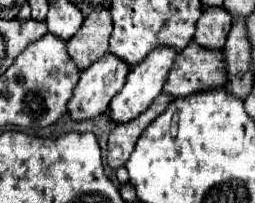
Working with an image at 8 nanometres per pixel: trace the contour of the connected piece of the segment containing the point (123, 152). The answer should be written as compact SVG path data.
M162 93L162 95L158 95L158 97L154 99L154 103L152 103L140 117L136 117L136 119L130 121L130 123L116 125L116 127L114 127L114 131L110 133L110 139L108 139L108 167L110 167L110 169L118 169L118 167L122 167L122 165L128 161L130 153L132 153L134 147L136 147L138 137L144 133L144 129L146 129L158 115L162 115L162 113L166 111L168 103L170 103L168 95Z

